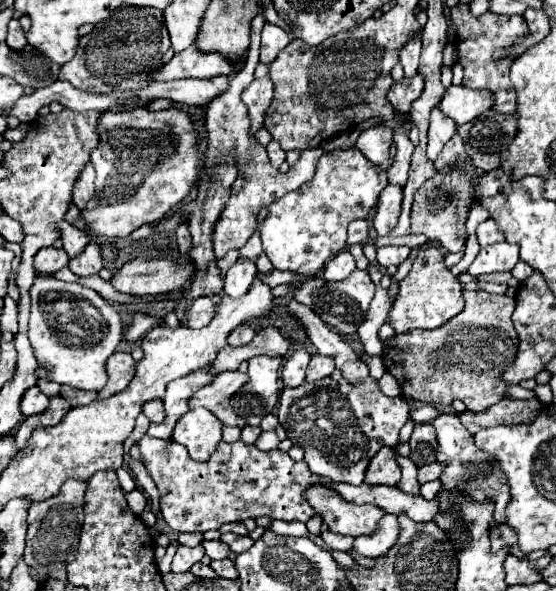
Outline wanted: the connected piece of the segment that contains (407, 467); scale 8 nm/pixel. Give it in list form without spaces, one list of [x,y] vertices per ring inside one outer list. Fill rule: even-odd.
[[[397,453],[397,463],[401,467],[401,481],[397,483],[397,487],[401,487],[401,491],[419,495],[419,487],[417,487],[417,467],[411,459],[403,457]]]

